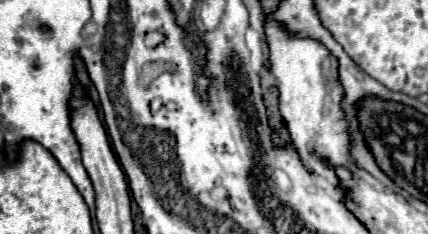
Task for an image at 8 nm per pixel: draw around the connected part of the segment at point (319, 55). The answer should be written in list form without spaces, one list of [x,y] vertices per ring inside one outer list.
[[[269,22],[265,32],[271,52],[271,72],[279,86],[279,110],[291,140],[301,158],[307,160],[317,174],[337,186],[333,168],[345,166],[347,160],[351,160],[345,122],[339,108],[343,88],[337,80],[337,60],[315,40],[291,38],[277,22]]]

